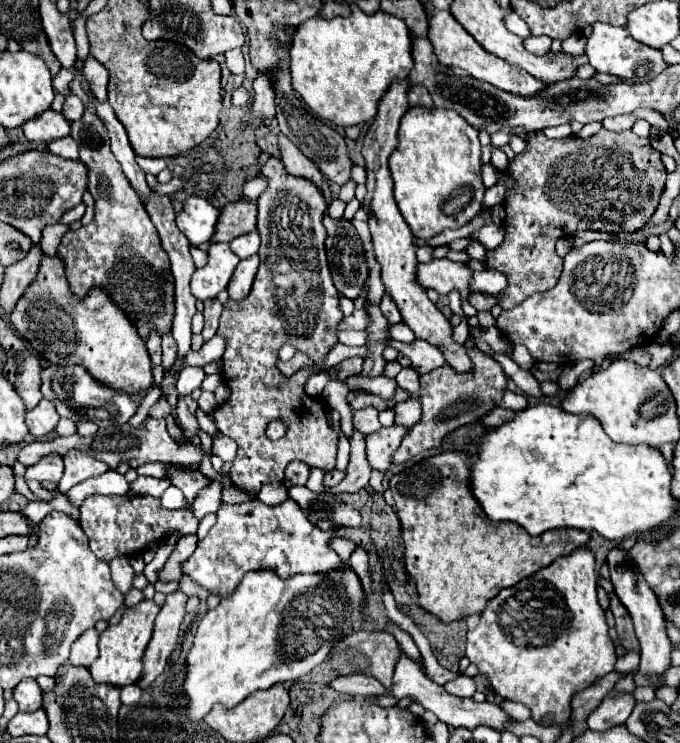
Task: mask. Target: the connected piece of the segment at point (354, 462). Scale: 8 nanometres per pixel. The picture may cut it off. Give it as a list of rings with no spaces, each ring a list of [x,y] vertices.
[[[354,430],[350,436],[350,464],[346,468],[344,480],[334,488],[334,492],[358,492],[364,486],[368,486],[372,468],[366,460],[366,446],[364,446],[366,434],[360,430]]]

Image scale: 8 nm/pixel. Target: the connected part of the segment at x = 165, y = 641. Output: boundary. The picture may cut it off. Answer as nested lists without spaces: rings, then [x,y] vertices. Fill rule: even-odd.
[[[180,590],[166,596],[166,604],[162,606],[162,610],[154,622],[152,640],[144,652],[144,658],[142,658],[144,670],[142,670],[142,676],[138,680],[138,686],[142,690],[148,684],[152,684],[158,674],[162,674],[162,670],[168,662],[168,656],[172,654],[172,650],[176,646],[180,624],[184,618],[186,600],[188,598]]]

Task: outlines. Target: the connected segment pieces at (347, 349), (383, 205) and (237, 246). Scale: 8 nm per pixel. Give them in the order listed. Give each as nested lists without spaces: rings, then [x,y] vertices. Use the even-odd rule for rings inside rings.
[[[338,343],[328,353],[328,356],[326,356],[324,362],[320,363],[320,366],[322,366],[323,370],[327,370],[332,366],[338,365],[346,358],[360,356],[364,359],[368,354],[369,354],[369,348],[367,345],[356,347],[356,346],[347,346]]]
[[[408,80],[392,82],[390,90],[380,100],[374,124],[370,126],[368,134],[364,136],[362,156],[366,160],[366,190],[368,190],[366,198],[364,198],[364,210],[370,214],[368,226],[370,226],[370,234],[372,234],[372,250],[374,250],[376,262],[382,268],[382,272],[380,272],[382,284],[384,284],[386,292],[392,296],[392,300],[396,302],[404,324],[408,324],[412,328],[416,338],[422,338],[434,346],[440,346],[446,356],[446,362],[452,368],[456,368],[458,372],[464,372],[464,370],[470,370],[470,358],[466,356],[464,346],[456,344],[450,338],[452,326],[450,326],[448,318],[436,308],[434,302],[430,302],[430,298],[426,296],[426,290],[420,286],[420,282],[416,278],[416,268],[418,268],[416,244],[414,244],[412,232],[406,226],[406,220],[402,218],[402,214],[396,206],[394,194],[392,194],[394,182],[392,182],[390,170],[388,170],[388,158],[398,146],[398,124],[400,124],[400,118],[404,116],[404,112],[408,110],[406,92],[408,92]]]
[[[250,232],[250,234],[238,236],[236,240],[232,240],[230,248],[232,248],[234,254],[238,254],[240,260],[244,260],[244,258],[250,258],[252,254],[258,252],[258,244],[260,244],[258,232]]]

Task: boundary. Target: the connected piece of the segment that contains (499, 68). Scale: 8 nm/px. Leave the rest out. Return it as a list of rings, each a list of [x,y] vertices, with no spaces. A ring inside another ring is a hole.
[[[436,10],[430,22],[430,32],[428,38],[434,46],[434,54],[438,56],[438,62],[444,66],[458,66],[462,70],[466,70],[470,76],[484,80],[500,90],[508,90],[510,94],[524,94],[524,98],[532,98],[532,94],[540,94],[540,90],[544,90],[544,86],[548,86],[546,82],[536,82],[536,78],[532,78],[532,74],[528,74],[526,70],[520,70],[520,66],[512,66],[508,62],[504,62],[502,58],[496,58],[494,54],[488,54],[482,46],[478,46],[478,42],[456,22],[456,18],[446,12],[446,10]]]

